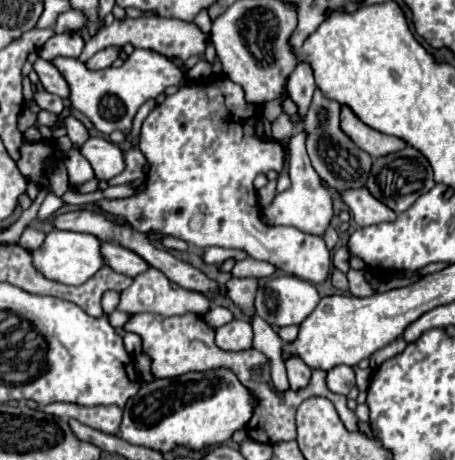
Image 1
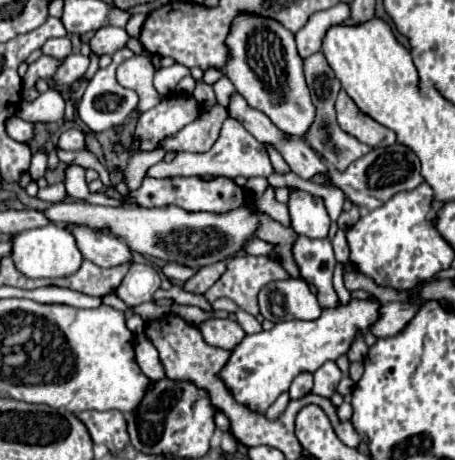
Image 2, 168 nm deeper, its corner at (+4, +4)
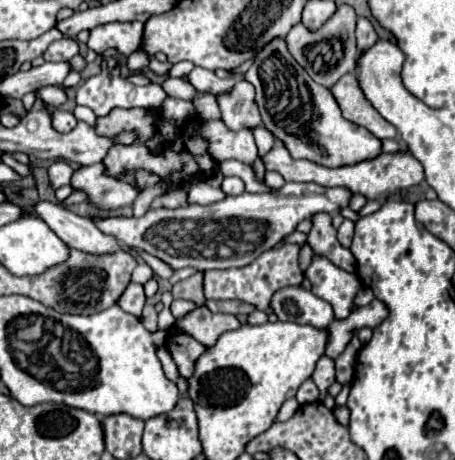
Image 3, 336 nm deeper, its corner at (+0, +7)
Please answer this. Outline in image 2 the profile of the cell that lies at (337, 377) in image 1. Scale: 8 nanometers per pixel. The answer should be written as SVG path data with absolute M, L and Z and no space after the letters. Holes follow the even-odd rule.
M324 362L316 372L314 372L314 388L312 392L324 398L330 398L336 392L336 386L342 378L342 372L334 362Z

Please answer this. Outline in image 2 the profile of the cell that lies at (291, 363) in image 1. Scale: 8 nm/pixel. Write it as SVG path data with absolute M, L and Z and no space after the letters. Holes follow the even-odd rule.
M302 372L302 374L298 374L298 376L294 378L294 382L292 382L292 386L290 386L290 398L292 398L292 400L302 398L302 396L306 396L310 390L312 390L312 374Z

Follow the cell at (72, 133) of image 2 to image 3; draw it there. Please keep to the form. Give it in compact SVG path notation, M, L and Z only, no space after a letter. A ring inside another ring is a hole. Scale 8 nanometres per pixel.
M54 111L54 119L52 119L52 125L56 131L60 133L70 133L74 127L76 127L76 117L72 113L66 113L66 111Z

